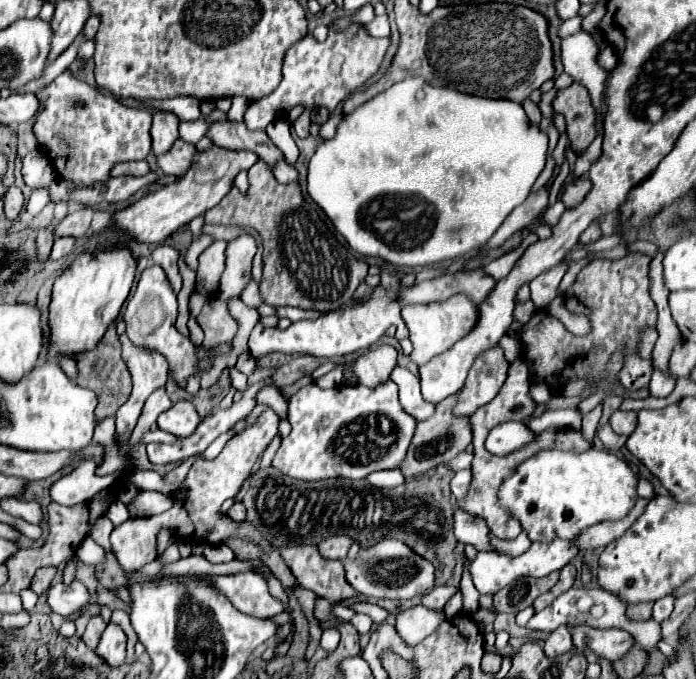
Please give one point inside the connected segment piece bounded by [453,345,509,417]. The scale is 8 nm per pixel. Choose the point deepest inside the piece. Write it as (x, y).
(488, 373)

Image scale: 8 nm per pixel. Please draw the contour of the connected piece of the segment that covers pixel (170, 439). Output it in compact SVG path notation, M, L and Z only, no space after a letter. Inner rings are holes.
M156 429L154 431L150 430L147 432L142 440L141 443L147 445L151 442L155 443L173 443L177 441L178 438L170 433L167 433L161 429Z

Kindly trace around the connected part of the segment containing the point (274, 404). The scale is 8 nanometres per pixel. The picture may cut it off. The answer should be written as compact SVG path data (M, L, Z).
M266 385L257 395L259 403L271 407L281 420L287 420L288 402L283 399L279 389L275 385Z

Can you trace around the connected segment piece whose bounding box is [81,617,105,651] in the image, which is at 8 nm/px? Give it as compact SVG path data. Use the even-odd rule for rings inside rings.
M93 617L93 619L89 621L89 625L87 625L87 629L85 629L83 637L81 637L89 649L93 649L93 651L97 649L97 641L101 639L103 629L105 629L105 621L103 621L101 617Z

